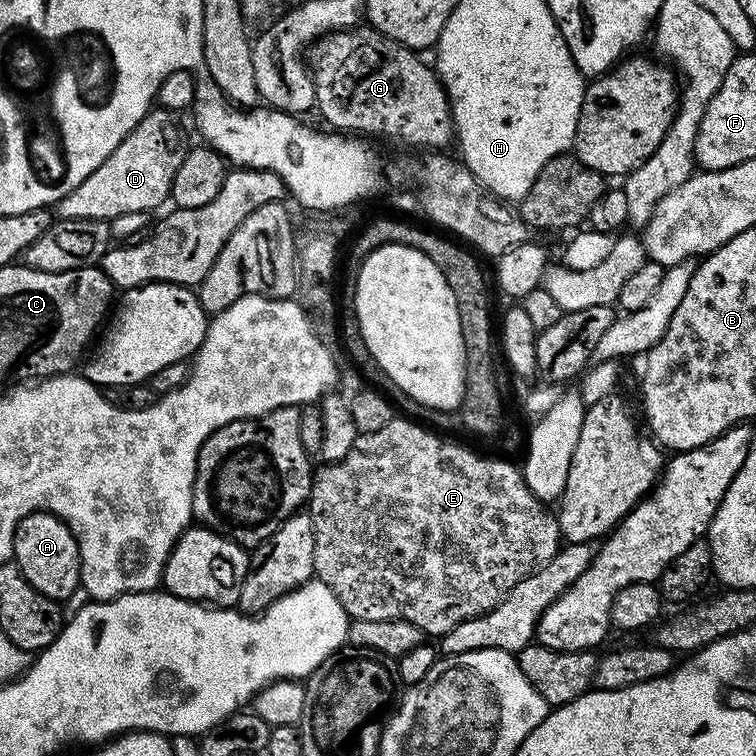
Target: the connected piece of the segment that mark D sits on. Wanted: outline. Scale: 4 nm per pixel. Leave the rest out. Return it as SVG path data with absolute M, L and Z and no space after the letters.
M167 108L149 110L140 119L138 126L130 130L128 137L112 153L94 174L90 174L70 194L58 201L59 219L62 220L106 220L118 218L118 214L131 212L151 213L152 208L167 201L172 195L174 174L182 166L186 151L184 132L175 115Z

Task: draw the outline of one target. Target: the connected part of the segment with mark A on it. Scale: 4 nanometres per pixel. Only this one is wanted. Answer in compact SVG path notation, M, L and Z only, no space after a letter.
M35 512L18 522L12 535L12 560L22 578L46 594L46 598L67 602L80 588L80 551L74 534L65 520L49 512Z

